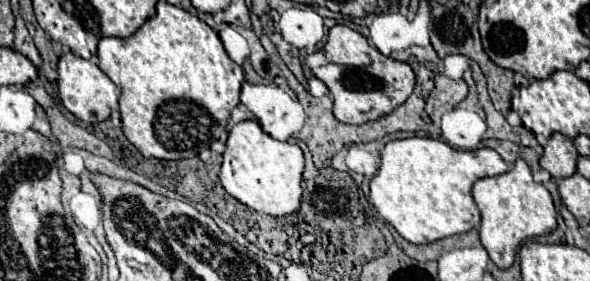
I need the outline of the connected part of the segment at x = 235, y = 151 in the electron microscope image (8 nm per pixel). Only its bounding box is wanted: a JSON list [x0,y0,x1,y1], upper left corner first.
[219,120,303,216]

